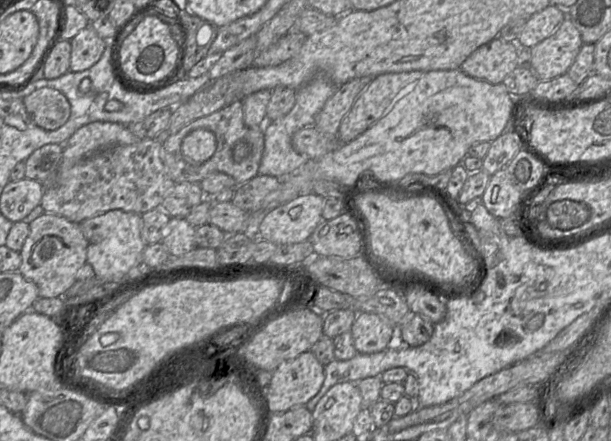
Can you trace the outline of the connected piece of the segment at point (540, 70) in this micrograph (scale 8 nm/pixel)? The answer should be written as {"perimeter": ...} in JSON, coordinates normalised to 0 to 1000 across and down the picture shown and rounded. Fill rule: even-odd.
{"perimeter":[[[926,36],[902,82],[867,109],[869,159],[882,184],[923,170],[939,143],[953,102],[948,70]]]}

